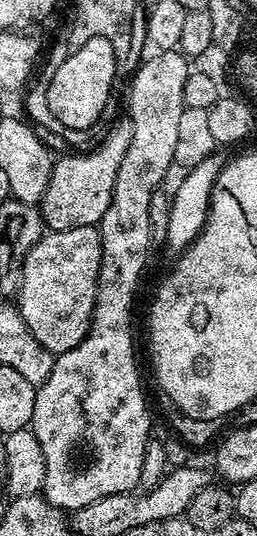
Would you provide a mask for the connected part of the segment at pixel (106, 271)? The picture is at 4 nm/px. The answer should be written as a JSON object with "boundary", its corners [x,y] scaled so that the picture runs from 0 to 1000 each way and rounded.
{"boundary":[[[696,91],[630,93],[588,103],[529,131],[529,140],[514,146],[514,162],[498,168],[498,205],[494,218],[514,222],[514,259],[506,276],[490,276],[490,291],[475,291],[475,306],[459,313],[459,328],[444,336],[444,358],[428,373],[428,388],[397,403],[381,416],[389,450],[397,451],[397,485],[389,487],[389,521],[374,539],[374,573],[358,584],[358,603],[342,614],[342,623],[304,644],[272,649],[257,657],[214,662],[195,701],[140,722],[140,744],[132,746],[132,772],[117,800],[148,821],[163,836],[163,851],[179,858],[179,888],[171,890],[171,910],[163,927],[198,944],[253,955],[276,955],[319,948],[335,940],[366,940],[366,933],[397,933],[397,925],[444,925],[447,922],[494,922],[525,916],[545,907],[553,888],[553,858],[568,849],[568,836],[591,808],[591,780],[576,774],[576,750],[560,744],[560,728],[545,722],[545,690],[529,685],[529,653],[514,647],[514,554],[529,549],[529,532],[545,526],[545,509],[560,504],[560,494],[576,489],[576,470],[584,470],[584,366],[591,356],[626,353],[642,345],[638,330],[654,325],[654,315],[677,310],[677,269],[693,263],[693,224],[716,207],[716,166],[724,149],[739,136],[735,110],[700,99]]]}

